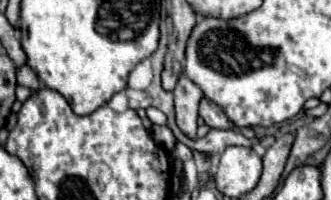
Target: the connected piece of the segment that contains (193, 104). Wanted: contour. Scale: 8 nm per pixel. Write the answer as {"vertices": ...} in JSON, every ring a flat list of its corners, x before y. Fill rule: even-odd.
{"vertices":[[180,75,178,85,174,89,174,105,176,105,176,125,184,135,196,139,196,121,198,121,198,105,202,99,202,91,184,75]]}

